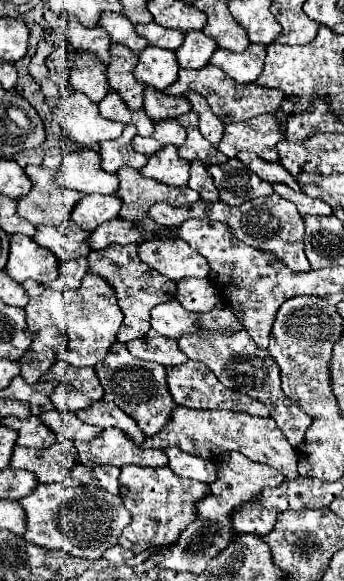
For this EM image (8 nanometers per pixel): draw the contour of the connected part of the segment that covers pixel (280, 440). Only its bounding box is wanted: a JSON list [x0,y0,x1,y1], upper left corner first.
[143,406,299,478]

